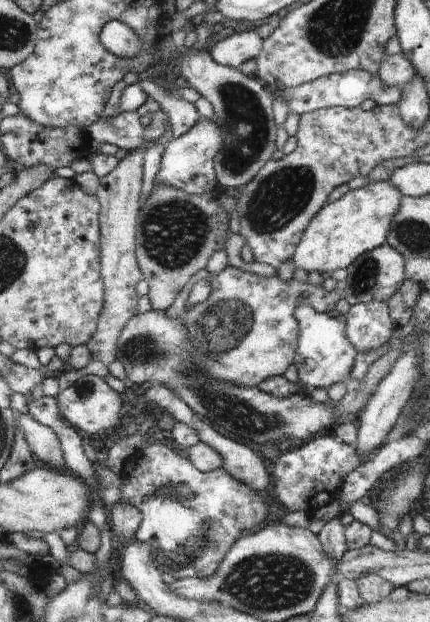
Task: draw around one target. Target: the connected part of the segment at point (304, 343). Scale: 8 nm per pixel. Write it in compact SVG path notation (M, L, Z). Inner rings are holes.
M298 304L294 310L294 318L298 322L298 342L296 355L293 361L298 370L299 380L314 388L329 390L333 384L346 383L356 362L356 351L346 338L346 316L338 310L321 313L318 308L308 304Z

